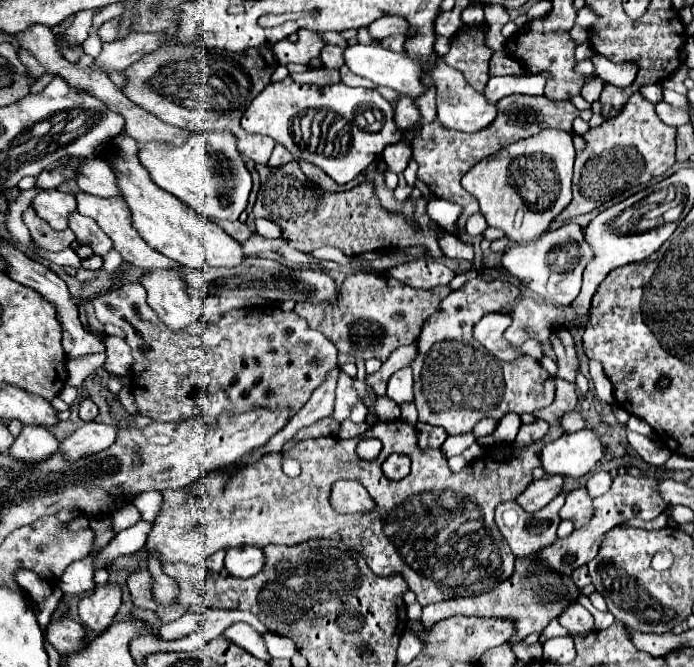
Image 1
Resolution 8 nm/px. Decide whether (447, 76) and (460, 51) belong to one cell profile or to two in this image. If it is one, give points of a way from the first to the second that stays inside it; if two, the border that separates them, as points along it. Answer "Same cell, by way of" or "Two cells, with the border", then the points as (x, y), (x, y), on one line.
Two cells, with the border (444, 57), (444, 60), (451, 67), (465, 74), (467, 81), (470, 82), (473, 89), (476, 89), (479, 93), (484, 92)

